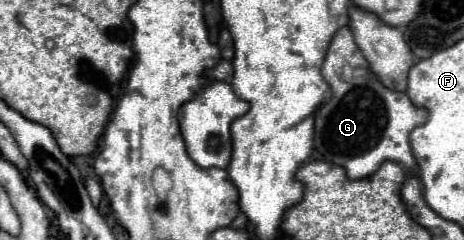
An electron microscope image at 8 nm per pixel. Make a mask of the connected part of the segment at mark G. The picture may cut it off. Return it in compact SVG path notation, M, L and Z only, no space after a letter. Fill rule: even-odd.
M344 26L336 32L320 72L332 88L332 98L316 112L316 150L322 158L342 166L350 180L372 176L386 160L398 162L406 170L414 170L416 162L410 148L410 132L418 124L424 124L426 110L414 108L404 92L388 90L374 76L370 78L370 66L356 46L350 28ZM344 64L354 68L354 78L350 82L342 80Z

